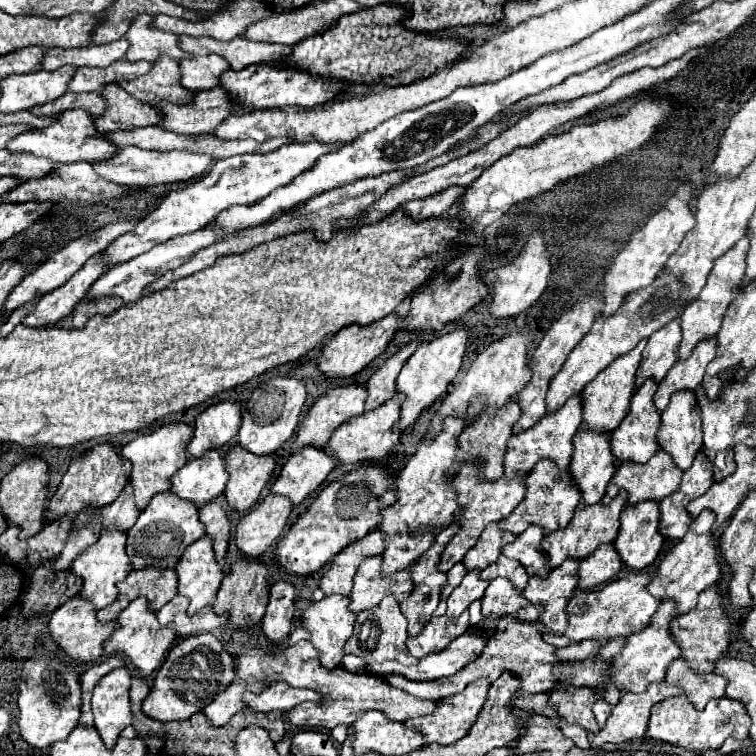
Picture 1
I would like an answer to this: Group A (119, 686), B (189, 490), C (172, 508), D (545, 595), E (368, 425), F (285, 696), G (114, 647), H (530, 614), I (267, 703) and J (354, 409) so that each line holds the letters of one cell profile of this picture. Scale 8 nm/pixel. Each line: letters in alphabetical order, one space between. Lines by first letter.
A
B
C
D
E
F I
G
H
J

